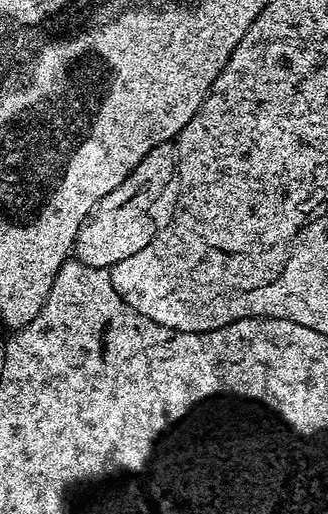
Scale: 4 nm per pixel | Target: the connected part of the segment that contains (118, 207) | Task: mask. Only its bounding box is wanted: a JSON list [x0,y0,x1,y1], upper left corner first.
[73,143,177,270]

